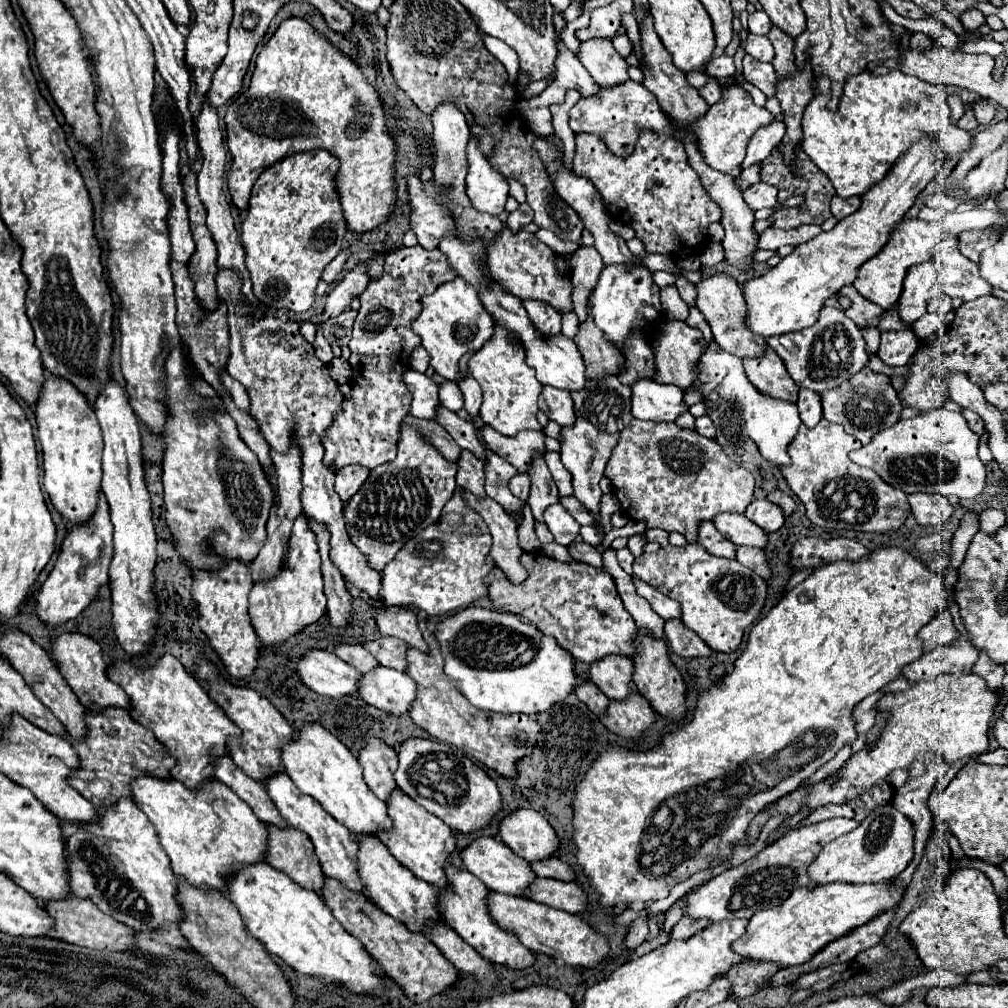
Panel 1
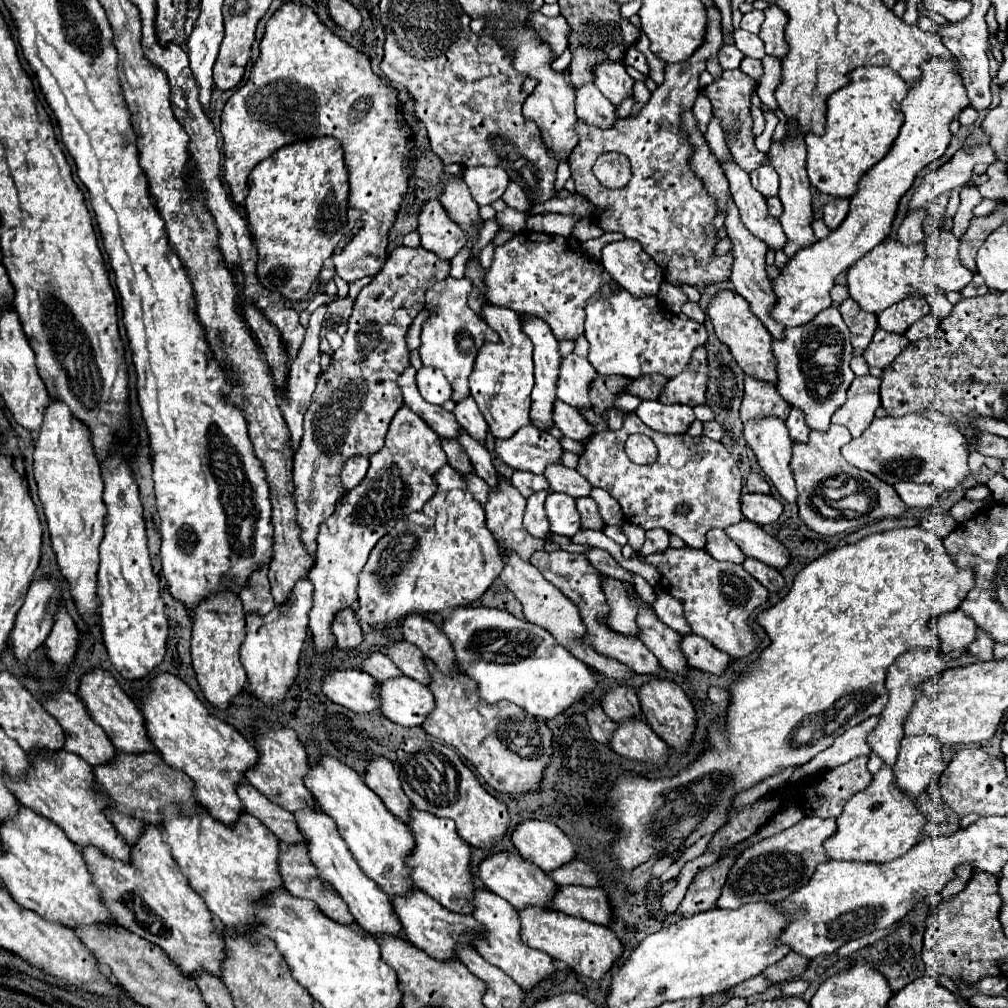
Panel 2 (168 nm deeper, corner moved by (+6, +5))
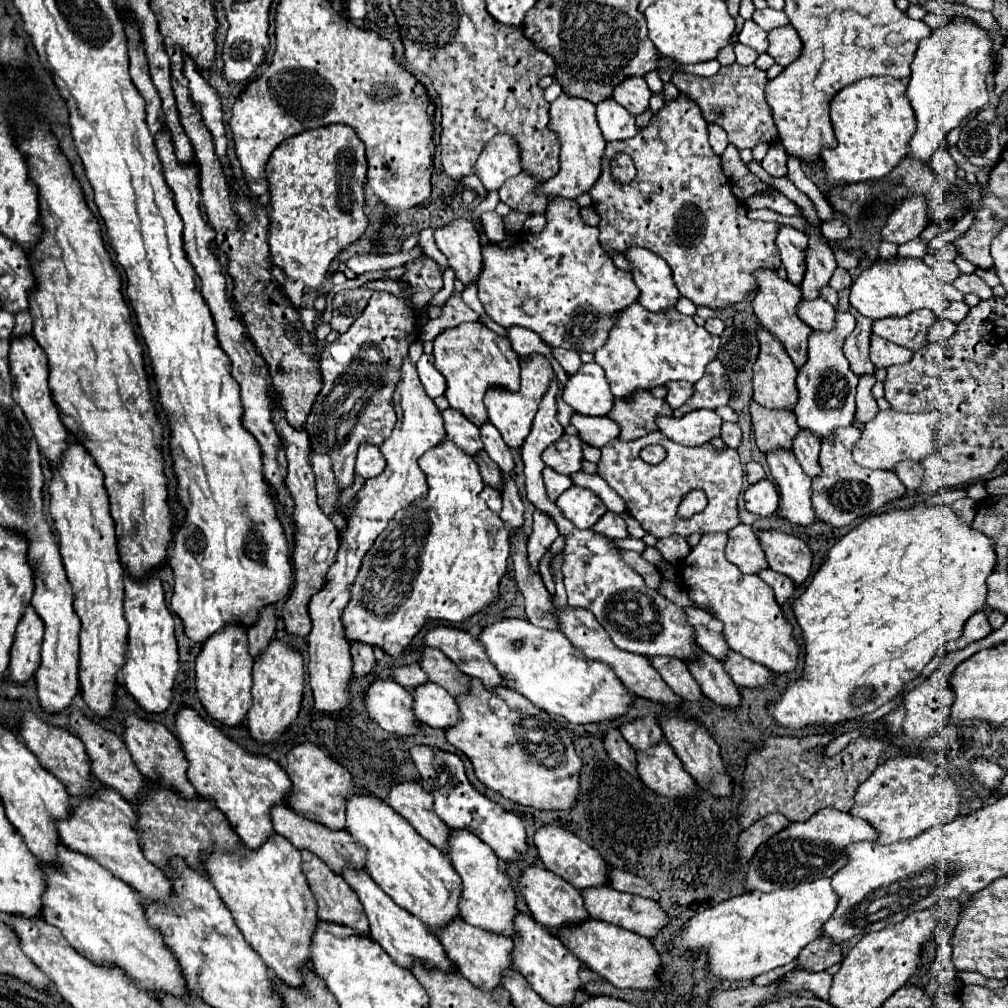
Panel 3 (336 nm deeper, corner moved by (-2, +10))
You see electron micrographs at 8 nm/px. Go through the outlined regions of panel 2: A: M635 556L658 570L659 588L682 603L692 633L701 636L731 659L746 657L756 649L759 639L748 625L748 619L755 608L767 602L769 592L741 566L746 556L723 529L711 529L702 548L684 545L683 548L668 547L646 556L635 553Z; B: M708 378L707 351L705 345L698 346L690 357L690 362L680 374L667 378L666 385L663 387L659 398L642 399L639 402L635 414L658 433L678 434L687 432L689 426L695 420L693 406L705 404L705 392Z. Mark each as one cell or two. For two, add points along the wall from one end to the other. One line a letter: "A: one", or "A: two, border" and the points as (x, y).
A: two, border (705, 547), (716, 559), (729, 560), (740, 564)
B: two, border (656, 399), (662, 402), (684, 402), (692, 406)

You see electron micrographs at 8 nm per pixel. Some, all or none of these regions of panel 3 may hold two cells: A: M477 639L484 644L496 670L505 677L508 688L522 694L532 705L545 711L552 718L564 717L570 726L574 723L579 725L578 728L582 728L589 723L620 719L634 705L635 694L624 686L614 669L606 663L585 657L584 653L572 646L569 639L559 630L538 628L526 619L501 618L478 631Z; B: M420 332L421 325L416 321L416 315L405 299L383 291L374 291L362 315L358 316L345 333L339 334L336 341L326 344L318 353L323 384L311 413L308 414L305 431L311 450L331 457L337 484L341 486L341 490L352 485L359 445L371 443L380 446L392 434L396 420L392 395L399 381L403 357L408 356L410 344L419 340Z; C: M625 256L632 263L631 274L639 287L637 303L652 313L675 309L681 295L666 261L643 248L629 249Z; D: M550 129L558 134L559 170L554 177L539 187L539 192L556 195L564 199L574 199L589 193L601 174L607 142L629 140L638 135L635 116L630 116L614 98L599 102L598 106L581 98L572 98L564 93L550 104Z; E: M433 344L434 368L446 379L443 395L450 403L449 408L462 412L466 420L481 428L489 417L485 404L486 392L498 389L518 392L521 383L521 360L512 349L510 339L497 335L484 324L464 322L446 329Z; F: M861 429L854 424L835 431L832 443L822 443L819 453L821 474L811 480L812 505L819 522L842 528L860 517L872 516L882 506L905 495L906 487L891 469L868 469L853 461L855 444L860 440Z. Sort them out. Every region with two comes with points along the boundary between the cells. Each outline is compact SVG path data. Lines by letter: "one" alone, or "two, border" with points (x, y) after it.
A: one
B: one
C: one
D: two, border (596, 106), (595, 116), (598, 128), (606, 142)
E: one
F: one

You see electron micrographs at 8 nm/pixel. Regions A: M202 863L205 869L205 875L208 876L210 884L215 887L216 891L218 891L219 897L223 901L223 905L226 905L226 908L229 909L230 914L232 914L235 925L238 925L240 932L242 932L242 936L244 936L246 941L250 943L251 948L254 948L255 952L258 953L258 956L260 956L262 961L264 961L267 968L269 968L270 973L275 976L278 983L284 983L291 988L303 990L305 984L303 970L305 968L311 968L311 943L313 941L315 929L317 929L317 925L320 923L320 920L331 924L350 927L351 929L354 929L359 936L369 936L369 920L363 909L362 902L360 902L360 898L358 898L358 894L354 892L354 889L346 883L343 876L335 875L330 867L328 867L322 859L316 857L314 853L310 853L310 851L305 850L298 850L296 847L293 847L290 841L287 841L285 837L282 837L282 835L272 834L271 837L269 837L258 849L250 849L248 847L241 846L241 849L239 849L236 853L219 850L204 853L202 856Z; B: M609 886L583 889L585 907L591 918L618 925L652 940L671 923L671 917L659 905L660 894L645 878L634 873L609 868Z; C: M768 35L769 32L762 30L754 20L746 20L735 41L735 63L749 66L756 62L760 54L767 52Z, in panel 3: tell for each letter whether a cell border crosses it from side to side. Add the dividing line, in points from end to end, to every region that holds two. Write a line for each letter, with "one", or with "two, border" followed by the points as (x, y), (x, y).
A: two, border (301, 850), (300, 868), (317, 903), (317, 914), (320, 919)
B: two, border (608, 886), (616, 890), (649, 897), (658, 902)
C: two, border (736, 41), (742, 42), (761, 53)

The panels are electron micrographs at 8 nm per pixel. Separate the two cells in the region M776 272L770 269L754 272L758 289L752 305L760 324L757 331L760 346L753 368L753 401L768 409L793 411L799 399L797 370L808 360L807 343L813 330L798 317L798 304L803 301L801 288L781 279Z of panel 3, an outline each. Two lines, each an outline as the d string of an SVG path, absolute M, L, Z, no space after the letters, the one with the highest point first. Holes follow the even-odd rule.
M757 269L757 272L754 272L755 279L758 281L758 289L755 291L755 298L752 302L753 313L763 329L767 329L771 336L776 337L782 343L790 360L793 361L796 369L800 370L808 360L807 343L813 330L798 317L798 304L803 301L801 288L791 285L787 279L781 279L776 272L770 269Z
M760 325L757 331L759 354L753 368L753 401L774 410L793 411L799 399L796 387L797 369L790 356L784 350L782 343L771 336L767 329Z

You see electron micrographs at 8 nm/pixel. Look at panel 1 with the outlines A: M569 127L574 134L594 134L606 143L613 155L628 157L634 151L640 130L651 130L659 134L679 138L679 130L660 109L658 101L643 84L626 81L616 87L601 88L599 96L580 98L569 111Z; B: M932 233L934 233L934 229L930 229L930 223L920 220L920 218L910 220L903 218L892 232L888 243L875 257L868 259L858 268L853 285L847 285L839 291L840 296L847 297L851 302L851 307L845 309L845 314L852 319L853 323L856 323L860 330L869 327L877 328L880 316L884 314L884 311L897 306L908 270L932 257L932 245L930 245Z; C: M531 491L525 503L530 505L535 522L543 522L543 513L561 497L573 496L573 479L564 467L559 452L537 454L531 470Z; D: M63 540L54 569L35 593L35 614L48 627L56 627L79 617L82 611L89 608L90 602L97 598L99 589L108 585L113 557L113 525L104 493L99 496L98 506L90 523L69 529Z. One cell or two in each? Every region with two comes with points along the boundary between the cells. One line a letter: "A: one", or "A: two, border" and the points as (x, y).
A: one
B: two, border (853, 285), (859, 294), (885, 309)
C: two, border (543, 455), (543, 461), (560, 497)
D: one

